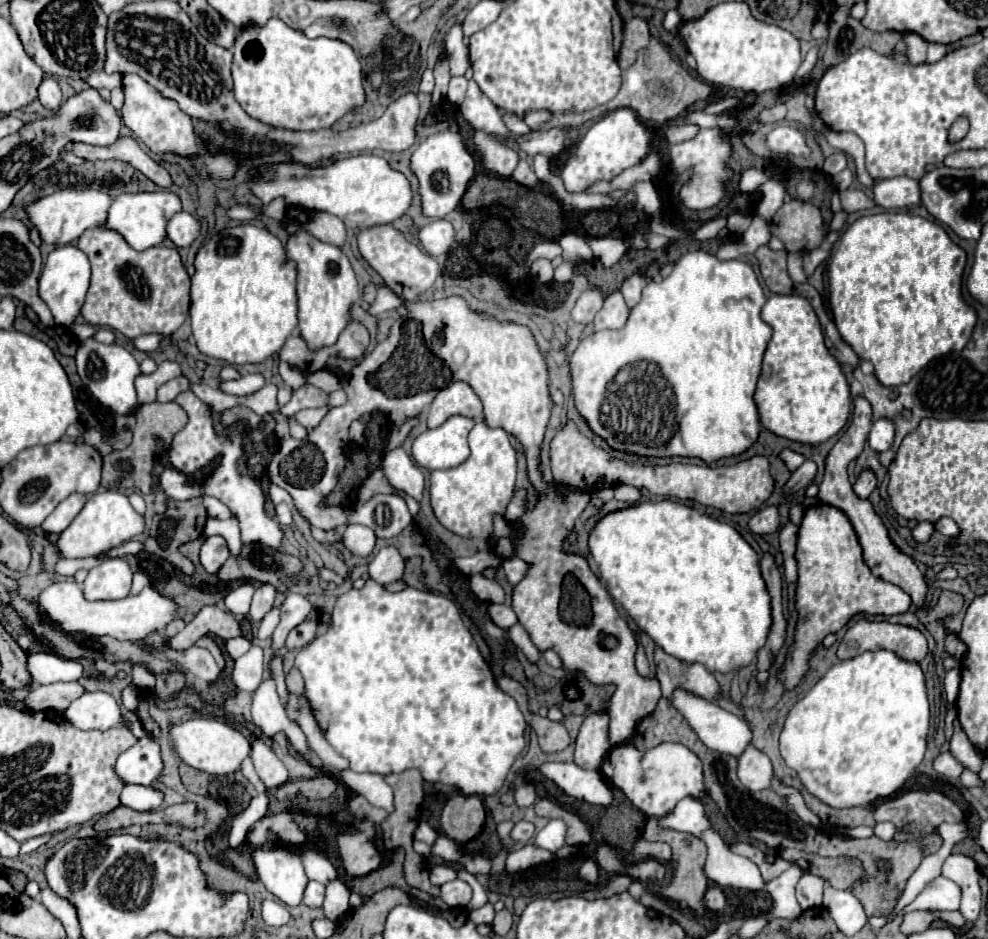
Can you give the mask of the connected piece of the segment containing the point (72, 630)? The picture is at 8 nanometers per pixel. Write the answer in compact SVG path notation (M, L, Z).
M56 582L40 592L36 600L38 608L58 624L62 634L86 634L86 636L112 636L116 640L142 642L152 630L164 630L164 626L176 618L176 606L162 596L154 586L146 586L138 596L126 596L110 602L88 602L82 596L82 588L76 582Z

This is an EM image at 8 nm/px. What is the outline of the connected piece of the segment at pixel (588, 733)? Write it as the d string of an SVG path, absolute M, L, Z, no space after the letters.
M596 712L586 716L576 738L574 762L586 770L600 770L608 750L608 714Z

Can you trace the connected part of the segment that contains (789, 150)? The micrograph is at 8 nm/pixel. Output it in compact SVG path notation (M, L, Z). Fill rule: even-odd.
M776 126L770 136L766 136L768 148L778 154L794 154L794 156L808 156L808 148L804 142L804 134L790 126Z

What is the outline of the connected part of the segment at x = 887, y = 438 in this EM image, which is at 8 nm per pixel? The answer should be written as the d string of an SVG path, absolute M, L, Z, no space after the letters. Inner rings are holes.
M886 418L882 420L876 420L872 424L872 430L870 430L870 436L868 436L868 444L872 450L876 452L886 452L890 450L894 442L894 424Z

